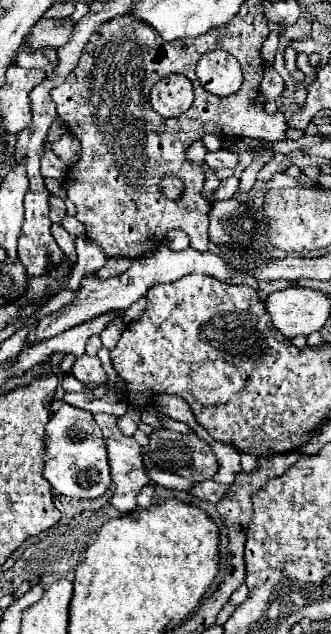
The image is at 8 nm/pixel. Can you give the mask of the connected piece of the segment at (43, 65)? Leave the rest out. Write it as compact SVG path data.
M22 45L18 51L16 64L28 69L40 68L44 70L48 76L50 76L53 72L50 62L41 52L30 51L25 45Z

